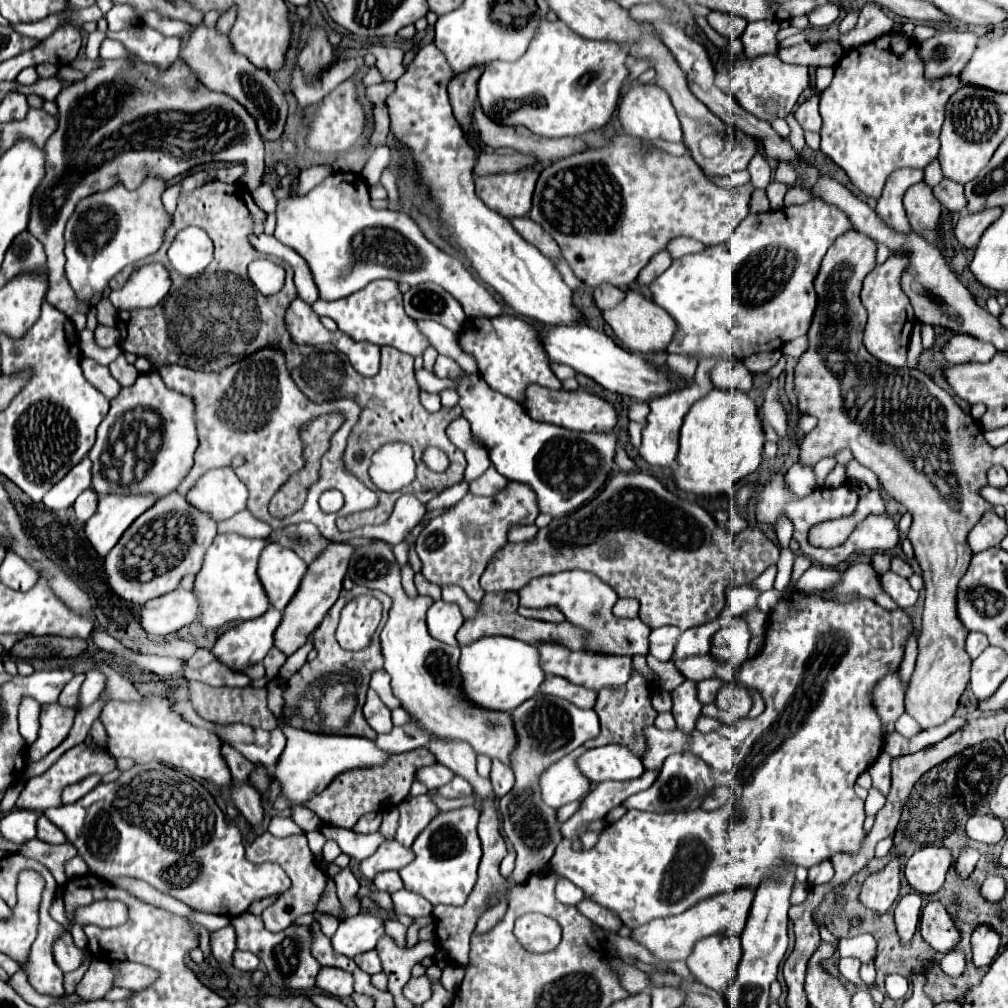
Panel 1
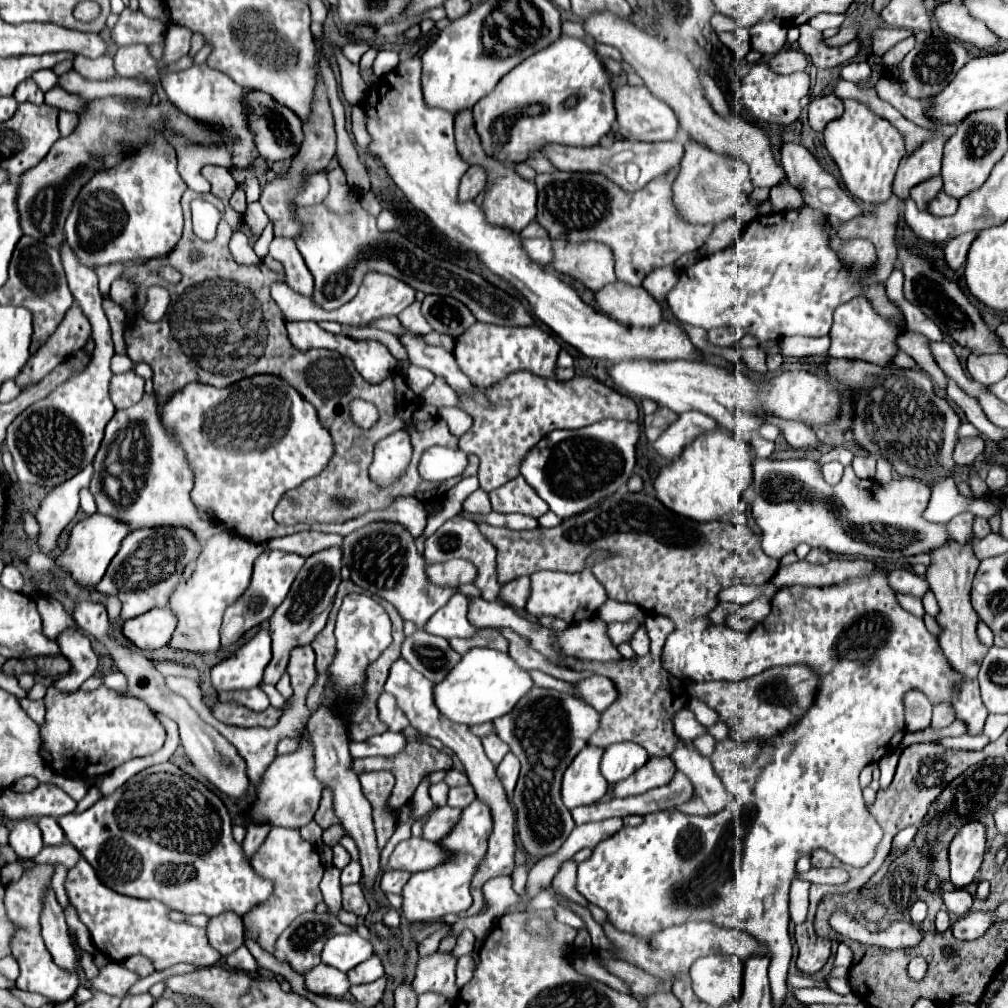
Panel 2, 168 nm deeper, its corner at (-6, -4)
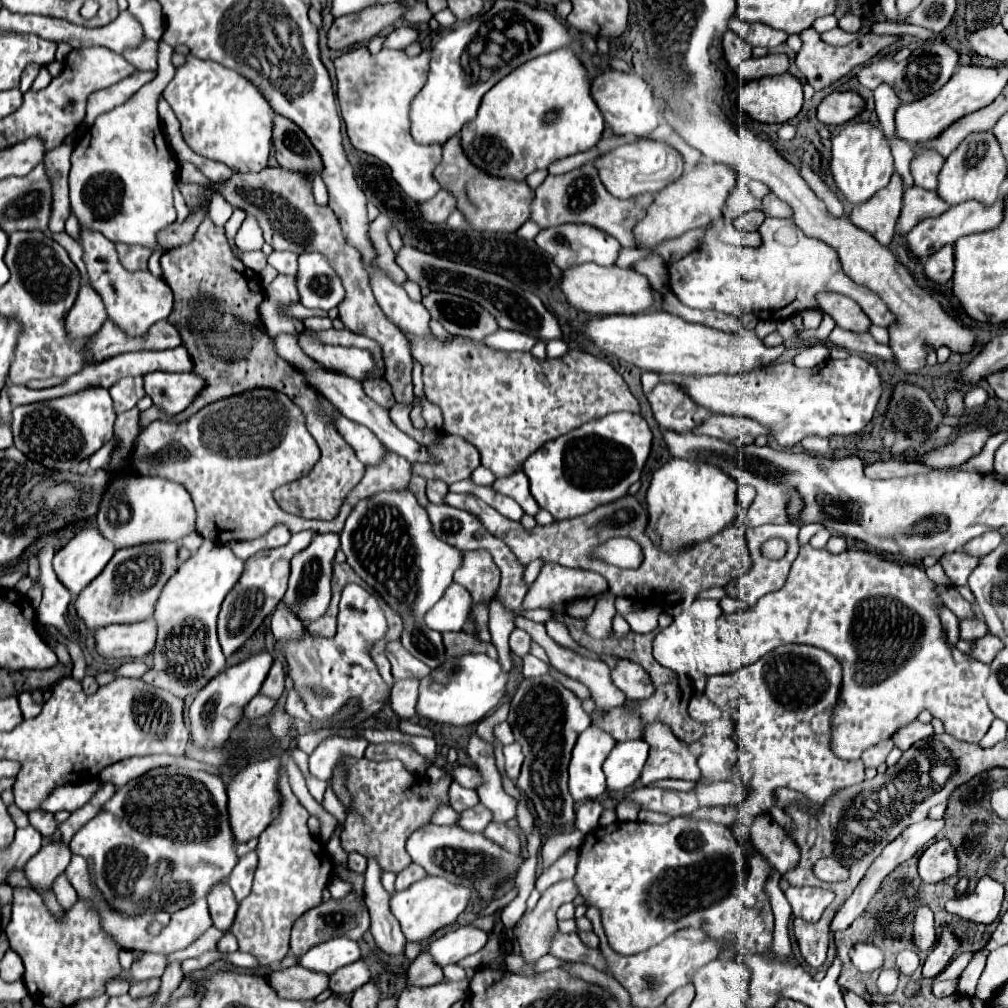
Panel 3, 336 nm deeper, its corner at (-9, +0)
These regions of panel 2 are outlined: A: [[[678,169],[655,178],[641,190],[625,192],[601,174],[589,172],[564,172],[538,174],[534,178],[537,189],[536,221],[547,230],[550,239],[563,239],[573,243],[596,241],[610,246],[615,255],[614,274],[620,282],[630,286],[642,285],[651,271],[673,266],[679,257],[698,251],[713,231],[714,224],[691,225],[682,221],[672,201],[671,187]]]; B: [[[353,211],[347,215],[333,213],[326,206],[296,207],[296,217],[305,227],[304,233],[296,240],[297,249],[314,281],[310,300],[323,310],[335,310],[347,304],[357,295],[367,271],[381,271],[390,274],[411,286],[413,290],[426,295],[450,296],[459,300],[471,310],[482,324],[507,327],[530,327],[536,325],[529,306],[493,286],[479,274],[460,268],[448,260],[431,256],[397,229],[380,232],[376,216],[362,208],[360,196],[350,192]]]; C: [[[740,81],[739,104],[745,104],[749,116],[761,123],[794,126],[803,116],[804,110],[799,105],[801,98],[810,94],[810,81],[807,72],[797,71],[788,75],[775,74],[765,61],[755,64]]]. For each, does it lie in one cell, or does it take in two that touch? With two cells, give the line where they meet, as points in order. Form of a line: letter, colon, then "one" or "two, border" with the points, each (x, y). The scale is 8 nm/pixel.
A: one
B: one
C: one

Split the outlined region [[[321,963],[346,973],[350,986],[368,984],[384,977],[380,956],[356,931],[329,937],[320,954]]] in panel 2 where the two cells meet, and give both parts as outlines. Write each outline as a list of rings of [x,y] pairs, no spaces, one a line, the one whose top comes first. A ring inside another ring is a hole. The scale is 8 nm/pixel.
[[[356,931],[352,934],[338,934],[329,937],[321,951],[321,963],[341,972],[349,972],[374,956],[373,945],[362,938]]]
[[[375,954],[365,962],[361,962],[361,964],[355,966],[354,969],[346,972],[346,975],[348,984],[354,986],[358,984],[368,984],[368,982],[378,980],[384,977],[385,971],[380,956]]]

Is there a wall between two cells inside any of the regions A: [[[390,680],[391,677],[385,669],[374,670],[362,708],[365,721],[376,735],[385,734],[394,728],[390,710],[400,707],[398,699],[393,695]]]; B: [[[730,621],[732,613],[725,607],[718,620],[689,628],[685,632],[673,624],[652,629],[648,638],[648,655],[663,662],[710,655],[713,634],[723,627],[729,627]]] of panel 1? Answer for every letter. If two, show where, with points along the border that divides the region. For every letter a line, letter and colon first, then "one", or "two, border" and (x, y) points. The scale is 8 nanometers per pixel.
A: two, border (370, 688), (376, 691), (380, 699), (390, 709)
B: two, border (681, 630), (677, 636), (673, 652), (669, 657), (670, 660)

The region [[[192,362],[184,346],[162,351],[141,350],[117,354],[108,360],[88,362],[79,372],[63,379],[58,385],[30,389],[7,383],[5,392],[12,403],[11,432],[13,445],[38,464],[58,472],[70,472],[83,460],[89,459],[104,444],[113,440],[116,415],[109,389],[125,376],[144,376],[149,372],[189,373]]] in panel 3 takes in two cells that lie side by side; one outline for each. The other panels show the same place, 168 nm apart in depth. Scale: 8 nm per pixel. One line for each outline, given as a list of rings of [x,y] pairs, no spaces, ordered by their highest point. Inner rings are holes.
[[[178,346],[174,349],[162,350],[162,351],[147,351],[141,350],[137,352],[127,352],[123,354],[117,354],[113,358],[108,360],[91,363],[88,362],[84,368],[81,368],[79,372],[72,374],[67,379],[63,379],[58,385],[54,385],[43,389],[30,389],[30,387],[24,385],[17,385],[14,383],[7,383],[5,386],[5,392],[7,398],[12,403],[12,407],[16,407],[24,404],[32,404],[34,402],[42,402],[46,400],[52,400],[67,394],[74,394],[80,390],[87,388],[87,386],[102,386],[103,388],[110,389],[112,384],[118,382],[125,376],[144,376],[149,372],[169,372],[169,373],[189,373],[192,368],[192,362],[188,350],[184,346]]]
[[[87,386],[74,394],[13,407],[13,445],[38,464],[58,472],[70,472],[113,440],[116,415],[109,389]]]

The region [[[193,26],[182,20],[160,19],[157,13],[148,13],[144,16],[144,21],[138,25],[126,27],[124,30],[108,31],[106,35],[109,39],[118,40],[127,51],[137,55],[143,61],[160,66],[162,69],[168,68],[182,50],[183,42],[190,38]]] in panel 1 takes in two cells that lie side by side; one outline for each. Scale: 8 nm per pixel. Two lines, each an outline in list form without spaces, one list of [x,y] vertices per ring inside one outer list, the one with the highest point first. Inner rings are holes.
[[[157,13],[145,14],[143,23],[165,36],[179,37],[183,41],[190,38],[193,29],[190,23],[182,20],[160,19]]]
[[[143,22],[124,30],[108,31],[106,35],[109,39],[121,42],[127,51],[141,60],[156,64],[162,69],[168,68],[177,60],[184,42],[179,37],[165,36]]]

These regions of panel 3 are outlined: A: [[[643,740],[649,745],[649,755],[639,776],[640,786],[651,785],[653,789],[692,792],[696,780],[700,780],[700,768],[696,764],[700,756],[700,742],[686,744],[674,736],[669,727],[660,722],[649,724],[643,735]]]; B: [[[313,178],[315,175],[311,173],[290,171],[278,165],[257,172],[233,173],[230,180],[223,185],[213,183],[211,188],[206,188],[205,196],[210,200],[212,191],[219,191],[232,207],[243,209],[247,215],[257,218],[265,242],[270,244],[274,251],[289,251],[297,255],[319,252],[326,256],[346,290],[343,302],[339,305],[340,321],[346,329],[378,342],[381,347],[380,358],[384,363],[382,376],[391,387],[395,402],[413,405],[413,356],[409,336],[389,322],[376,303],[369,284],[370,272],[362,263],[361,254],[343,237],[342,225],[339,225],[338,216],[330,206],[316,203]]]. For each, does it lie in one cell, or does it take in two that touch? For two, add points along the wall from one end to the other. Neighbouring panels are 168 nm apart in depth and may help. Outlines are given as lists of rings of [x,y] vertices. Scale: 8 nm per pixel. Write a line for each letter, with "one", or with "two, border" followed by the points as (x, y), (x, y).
A: two, border (695, 782), (690, 779), (661, 778), (651, 785)
B: one

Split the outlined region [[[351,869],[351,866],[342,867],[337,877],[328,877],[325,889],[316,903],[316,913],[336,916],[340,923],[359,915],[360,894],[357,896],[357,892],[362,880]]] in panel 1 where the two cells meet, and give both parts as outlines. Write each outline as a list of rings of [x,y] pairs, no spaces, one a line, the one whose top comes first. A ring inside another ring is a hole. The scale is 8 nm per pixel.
[[[351,866],[342,867],[340,874],[333,877],[336,884],[336,895],[339,903],[342,906],[340,915],[337,915],[338,922],[350,920],[350,918],[357,917],[360,913],[360,894],[359,882],[362,884],[361,878],[357,876],[357,872],[351,872]]]
[[[328,877],[325,889],[322,890],[321,897],[316,903],[316,913],[331,914],[332,916],[340,915],[342,909],[339,903],[338,896],[336,895],[336,884],[333,881],[333,877]]]

